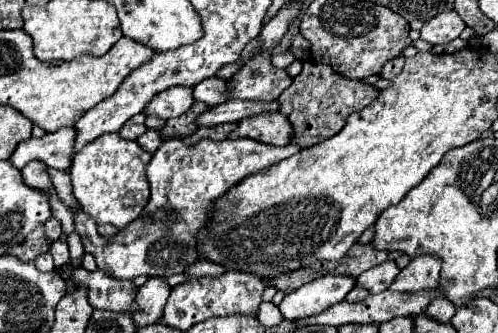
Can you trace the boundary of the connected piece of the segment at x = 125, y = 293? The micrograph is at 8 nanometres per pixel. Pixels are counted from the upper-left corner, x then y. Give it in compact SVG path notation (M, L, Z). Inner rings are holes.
M69 267L69 275L69 283L73 283L75 287L87 287L89 303L95 309L107 309L115 313L137 309L133 301L133 281L111 281L111 277L103 275L99 269L85 271L83 267Z

